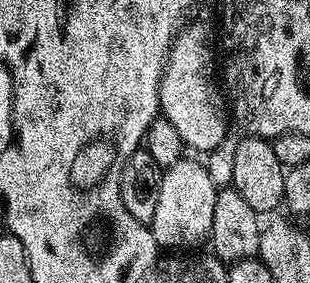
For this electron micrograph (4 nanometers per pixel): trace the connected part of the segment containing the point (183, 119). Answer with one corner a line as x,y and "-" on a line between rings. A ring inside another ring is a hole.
187,22
175,37
166,57
166,68
162,70
158,106
161,114
176,125
189,150
191,147
194,151
208,153
228,134
228,103
216,78
216,51
210,48
210,31
204,24

